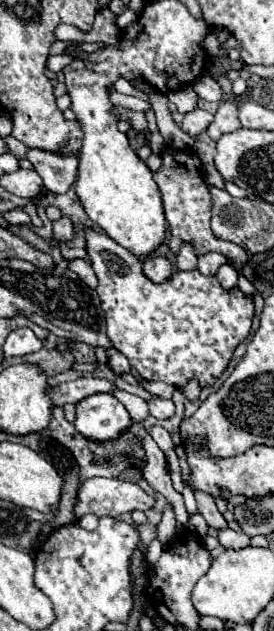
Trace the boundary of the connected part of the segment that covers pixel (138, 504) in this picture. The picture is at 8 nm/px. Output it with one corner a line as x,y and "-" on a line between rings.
90,478
78,490
78,504
74,506
74,516
84,514
96,516
120,516
132,510
148,510
154,500
144,494
138,484
122,482
116,478

